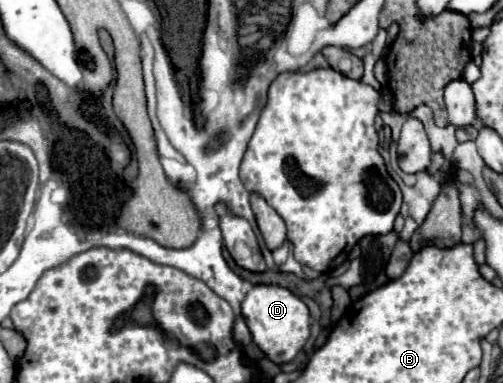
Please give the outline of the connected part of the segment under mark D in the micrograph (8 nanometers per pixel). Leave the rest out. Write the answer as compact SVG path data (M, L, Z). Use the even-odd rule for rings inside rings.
M254 286L244 302L242 302L242 316L248 324L248 330L256 342L256 346L274 362L274 364L288 364L292 362L298 352L304 348L310 336L310 312L308 306L294 296L288 288L282 286Z

